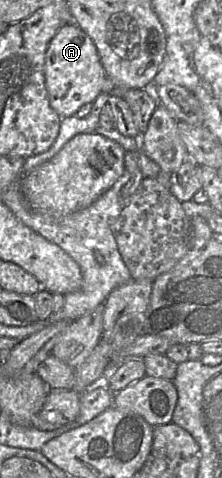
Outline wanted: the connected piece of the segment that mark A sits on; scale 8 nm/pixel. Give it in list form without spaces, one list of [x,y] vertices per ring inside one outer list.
[[[76,23],[60,28],[49,42],[44,74],[50,105],[60,117],[75,115],[84,104],[94,102],[107,79],[95,44]]]

